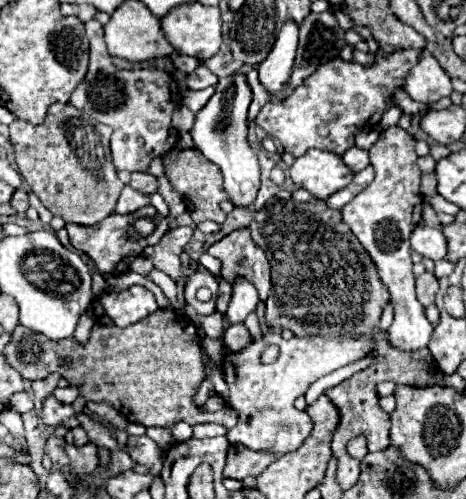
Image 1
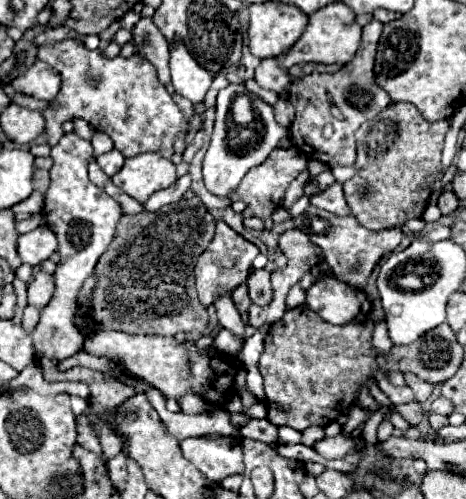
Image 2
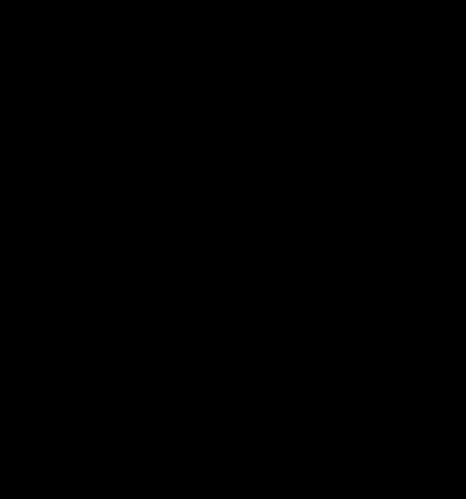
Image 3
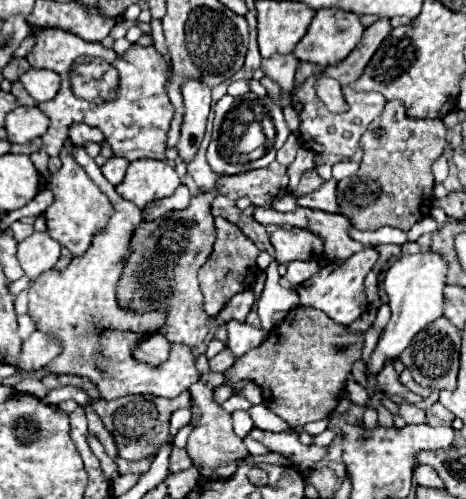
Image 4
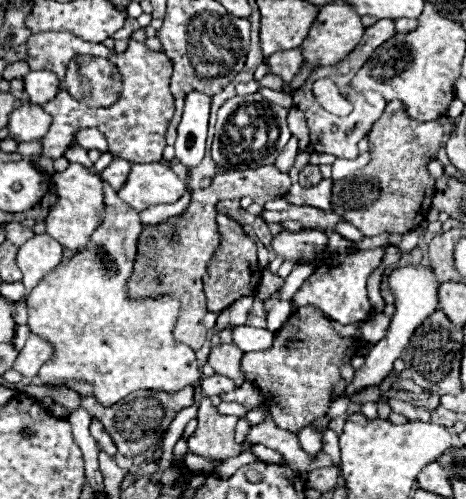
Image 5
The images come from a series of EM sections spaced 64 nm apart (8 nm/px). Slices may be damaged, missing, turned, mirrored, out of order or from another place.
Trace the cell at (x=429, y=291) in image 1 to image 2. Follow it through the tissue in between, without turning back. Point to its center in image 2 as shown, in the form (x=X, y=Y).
(x=41, y=291)

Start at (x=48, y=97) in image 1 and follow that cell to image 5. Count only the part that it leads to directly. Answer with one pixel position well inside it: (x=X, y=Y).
(x=419, y=69)

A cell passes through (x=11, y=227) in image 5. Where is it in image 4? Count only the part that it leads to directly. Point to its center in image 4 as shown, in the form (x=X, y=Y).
(x=20, y=231)

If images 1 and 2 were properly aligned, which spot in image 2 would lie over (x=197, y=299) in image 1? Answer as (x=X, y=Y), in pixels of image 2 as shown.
(x=268, y=299)

